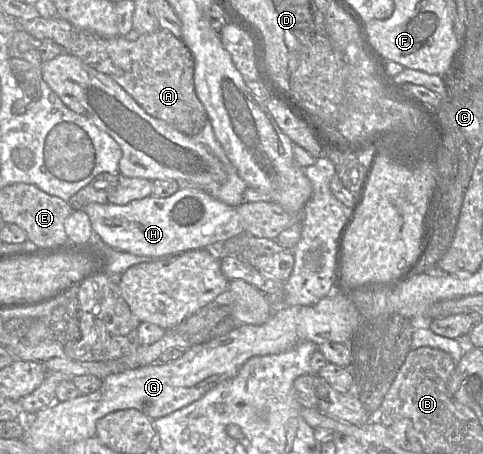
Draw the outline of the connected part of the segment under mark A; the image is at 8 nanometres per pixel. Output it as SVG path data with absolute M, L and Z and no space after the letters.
M40 16L29 20L16 20L18 30L25 31L39 41L50 39L60 45L63 52L79 58L83 63L108 75L117 82L149 115L160 119L188 136L194 136L203 128L208 119L207 112L194 88L194 59L181 38L170 31L159 29L140 36L135 41L125 37L104 38L95 33L81 30L69 21L56 17L45 19Z

